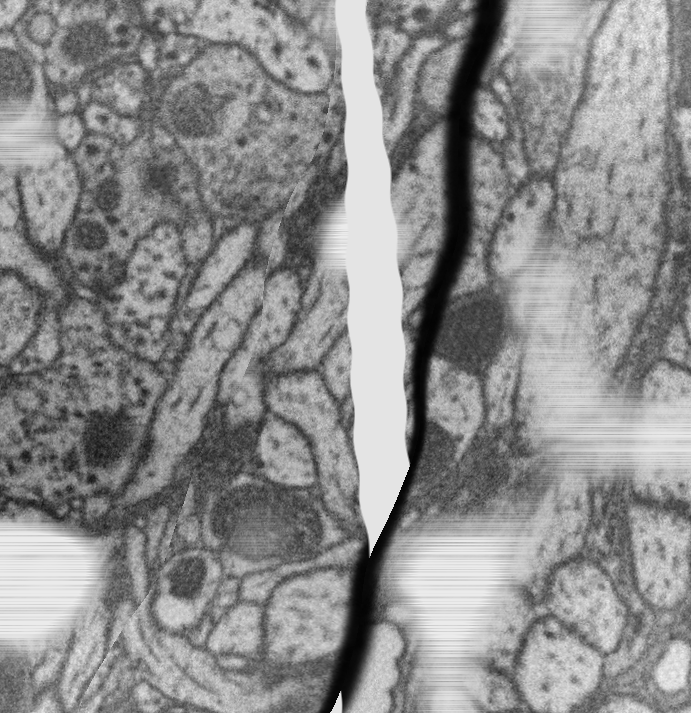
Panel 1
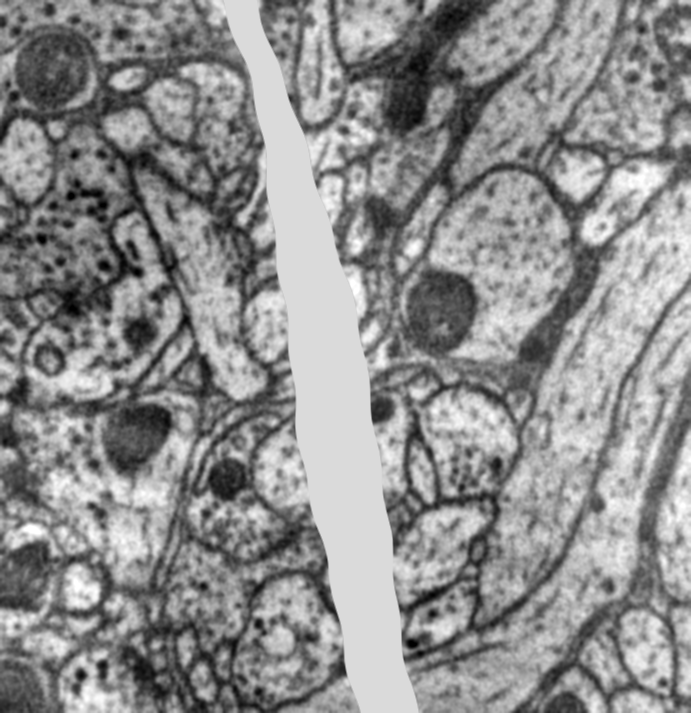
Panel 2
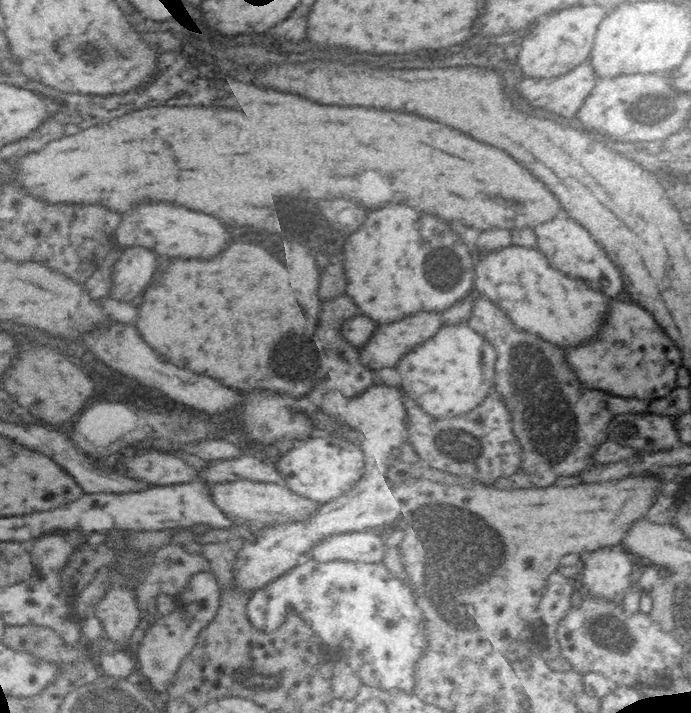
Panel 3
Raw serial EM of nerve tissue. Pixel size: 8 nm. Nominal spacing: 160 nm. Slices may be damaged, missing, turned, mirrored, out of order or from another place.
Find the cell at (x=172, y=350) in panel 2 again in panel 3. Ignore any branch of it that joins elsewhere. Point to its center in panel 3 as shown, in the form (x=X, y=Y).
(x=363, y=545)

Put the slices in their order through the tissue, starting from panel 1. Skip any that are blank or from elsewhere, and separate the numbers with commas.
1, 3, 2

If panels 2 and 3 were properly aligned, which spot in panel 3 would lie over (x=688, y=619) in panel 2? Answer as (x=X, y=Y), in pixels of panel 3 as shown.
(x=529, y=8)

